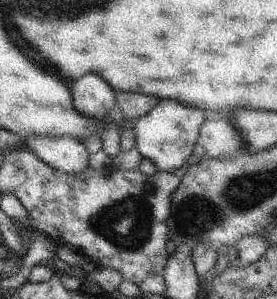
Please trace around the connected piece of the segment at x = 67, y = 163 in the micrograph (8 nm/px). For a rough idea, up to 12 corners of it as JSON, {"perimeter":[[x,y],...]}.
{"perimeter":[[68,136],[26,139],[42,162],[76,174],[89,165],[82,141]]}

